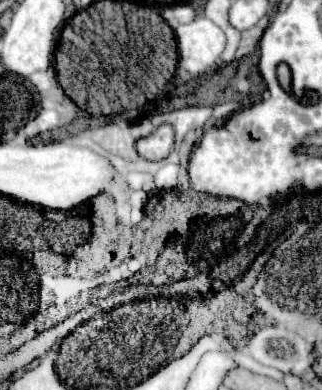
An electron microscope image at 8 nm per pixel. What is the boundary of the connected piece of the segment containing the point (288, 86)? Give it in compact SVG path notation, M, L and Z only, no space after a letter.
M280 64L280 66L278 66L278 80L280 80L280 86L282 86L288 94L292 94L292 76L290 76L288 64Z

